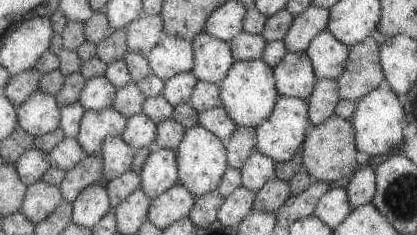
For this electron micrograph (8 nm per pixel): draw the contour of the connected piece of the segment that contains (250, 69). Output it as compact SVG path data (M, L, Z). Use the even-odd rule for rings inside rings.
M260 58L252 61L233 61L227 74L218 82L219 100L227 116L240 127L255 128L263 122L277 102L278 92L273 71Z

